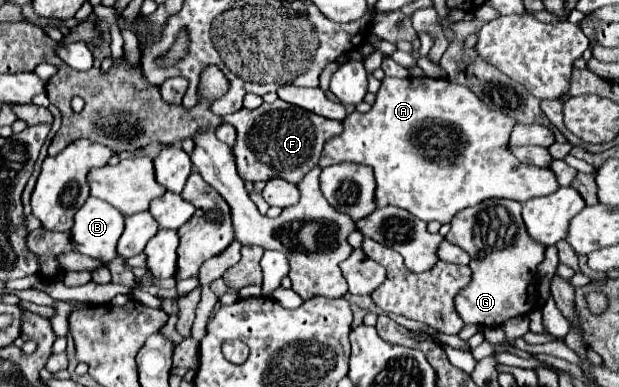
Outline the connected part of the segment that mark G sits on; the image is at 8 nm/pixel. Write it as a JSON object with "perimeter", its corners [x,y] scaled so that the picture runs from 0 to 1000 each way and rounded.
{"perimeter":[[[790,512],[745,553],[732,558],[722,620],[745,636],[758,661],[764,698],[761,734],[735,770],[735,796],[751,837],[809,842],[816,827],[845,817],[868,780],[868,687],[880,672],[880,636],[861,625],[842,563],[842,527],[816,512]]]}

